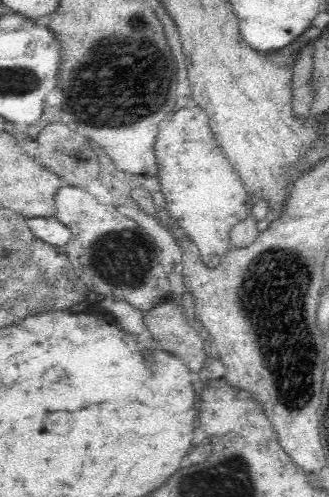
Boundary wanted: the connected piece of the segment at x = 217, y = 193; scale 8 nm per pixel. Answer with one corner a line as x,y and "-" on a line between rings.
187,103
184,107
175,109
163,119
158,127
154,155
158,163
159,177
161,177
160,191
163,191
168,214
173,219
177,219
179,227
186,230
186,234
190,236
191,241
198,247
205,268
217,267
221,256
231,246
231,229
243,217
250,215
250,211
256,201
249,197
239,175
235,175
231,171
231,164
225,159
222,149
215,140
214,131
203,108

